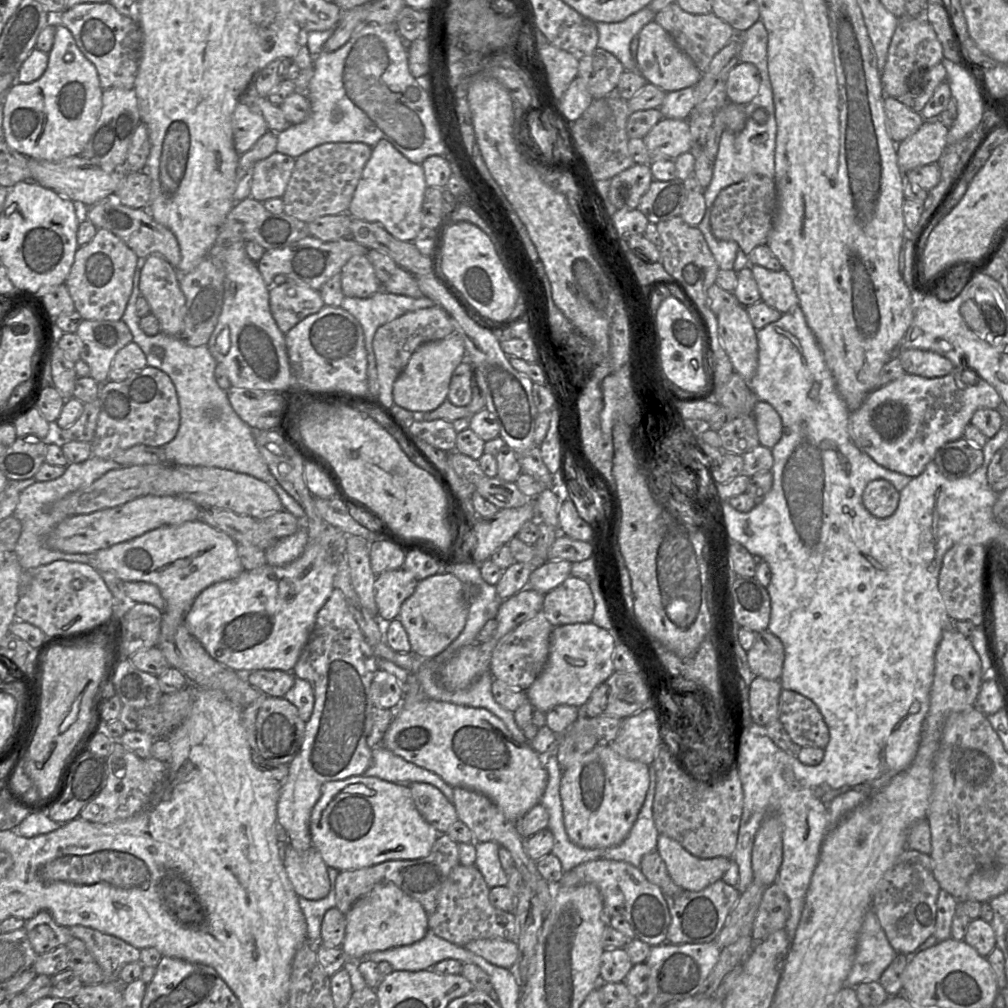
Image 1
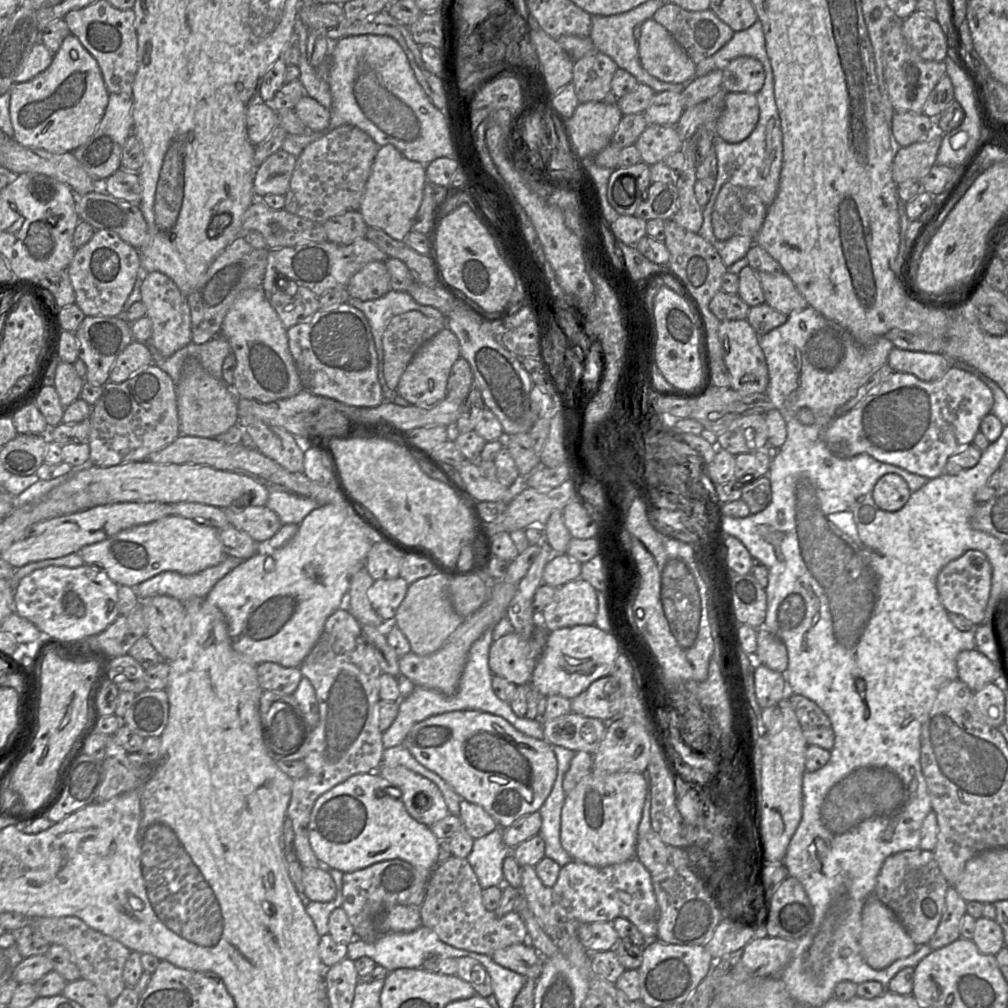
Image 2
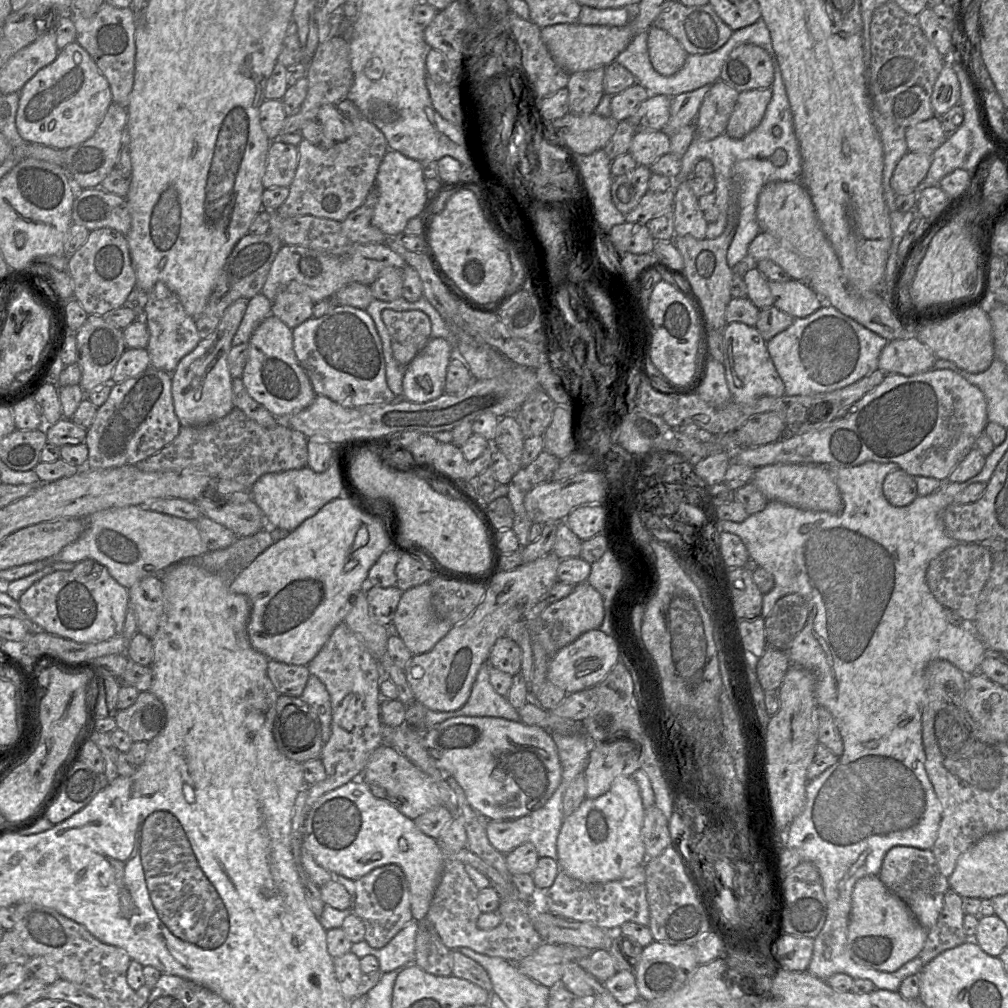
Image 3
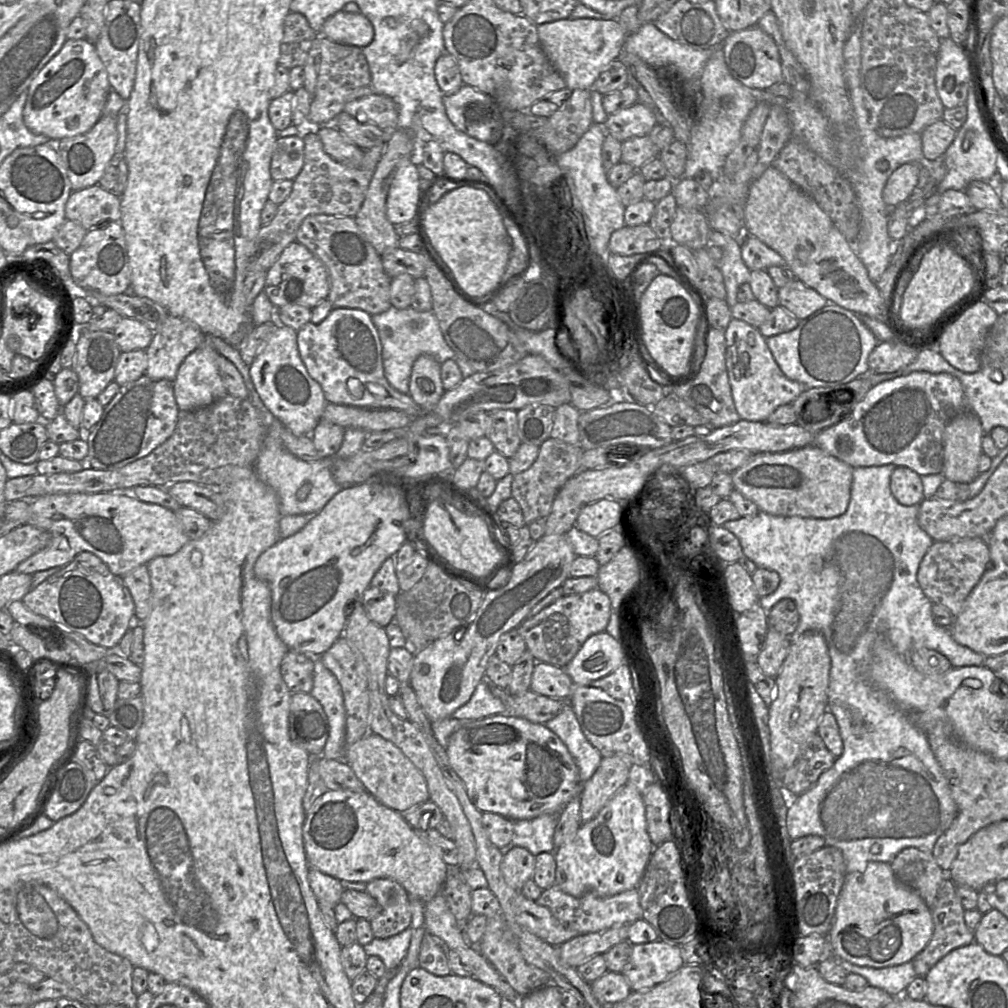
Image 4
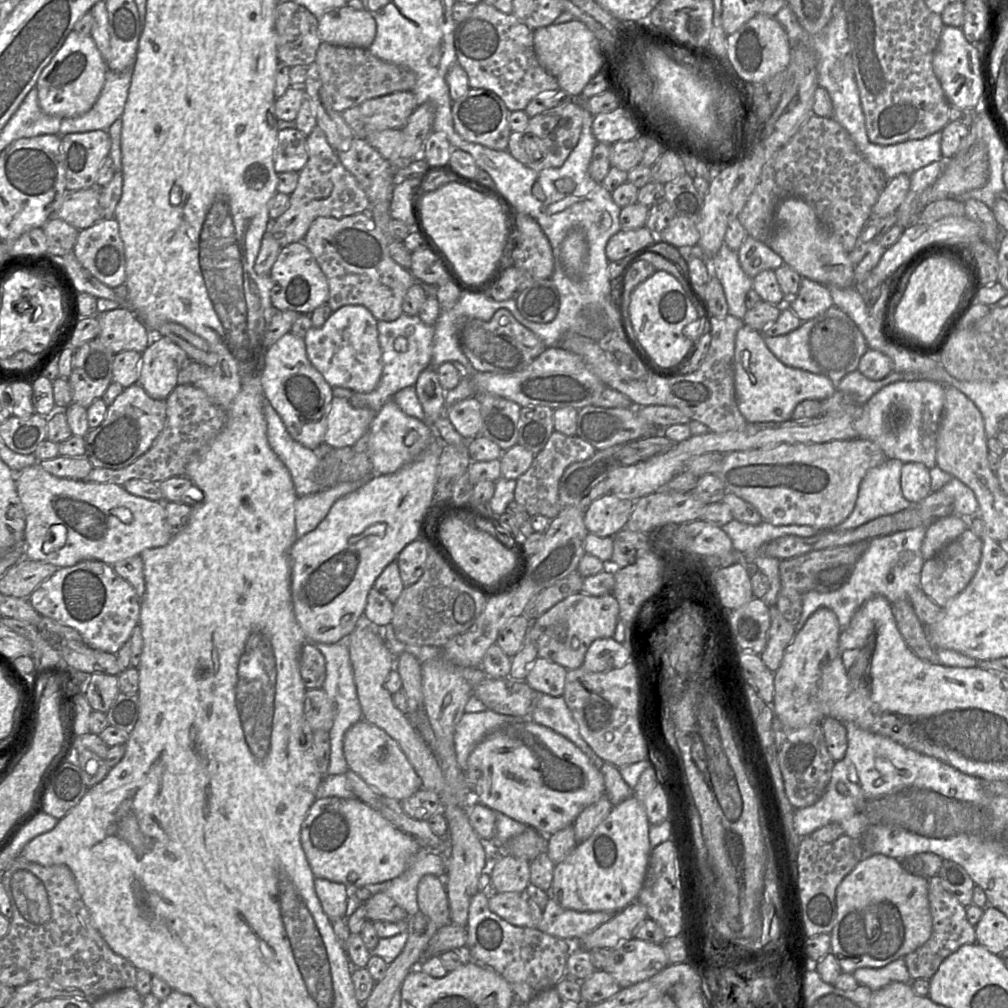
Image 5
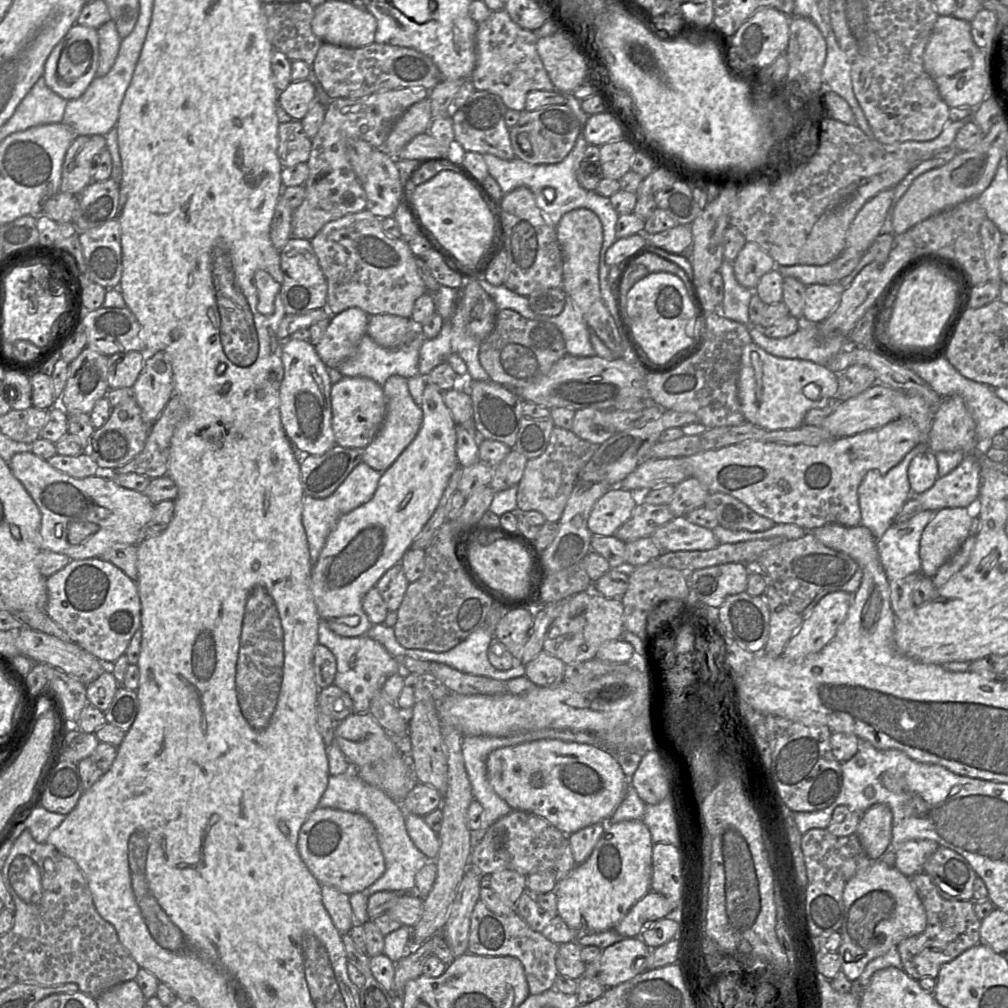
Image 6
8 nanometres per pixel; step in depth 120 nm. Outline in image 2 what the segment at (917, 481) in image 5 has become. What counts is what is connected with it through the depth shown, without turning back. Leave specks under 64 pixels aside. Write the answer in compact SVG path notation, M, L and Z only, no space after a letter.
M886 473L876 482L872 496L876 505L885 511L896 511L909 500L911 491L907 482L895 473Z

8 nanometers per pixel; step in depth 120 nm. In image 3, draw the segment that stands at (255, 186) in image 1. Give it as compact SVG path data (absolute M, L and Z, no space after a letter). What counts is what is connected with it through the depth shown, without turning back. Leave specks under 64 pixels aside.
M271 141L266 170L262 179L264 189L272 187L289 187L298 166L298 146Z

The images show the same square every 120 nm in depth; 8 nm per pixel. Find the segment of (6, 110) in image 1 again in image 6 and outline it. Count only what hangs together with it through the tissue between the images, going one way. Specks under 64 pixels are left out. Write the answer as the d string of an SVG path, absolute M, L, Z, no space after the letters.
M74 24L49 55L42 77L46 85L67 101L79 98L96 77L99 59L98 32L95 28Z

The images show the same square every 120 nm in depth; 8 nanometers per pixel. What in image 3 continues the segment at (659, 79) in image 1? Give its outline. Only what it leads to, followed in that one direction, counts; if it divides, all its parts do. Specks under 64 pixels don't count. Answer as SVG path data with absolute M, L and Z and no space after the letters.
M653 25L648 29L647 49L653 68L663 76L677 73L688 55L672 35Z

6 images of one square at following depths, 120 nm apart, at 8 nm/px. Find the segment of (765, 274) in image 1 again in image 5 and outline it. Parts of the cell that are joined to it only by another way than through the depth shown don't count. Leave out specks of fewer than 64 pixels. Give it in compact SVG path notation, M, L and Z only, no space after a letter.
M802 277L798 293L786 300L784 306L788 306L804 322L820 315L833 305L827 286Z

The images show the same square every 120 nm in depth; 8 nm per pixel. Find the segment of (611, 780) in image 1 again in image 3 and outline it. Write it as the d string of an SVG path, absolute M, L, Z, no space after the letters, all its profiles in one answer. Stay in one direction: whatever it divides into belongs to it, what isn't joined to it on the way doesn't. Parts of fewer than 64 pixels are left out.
M630 776L617 777L610 789L597 798L585 798L579 807L562 822L557 838L557 862L560 870L586 883L630 878L633 870L644 865L646 861L645 847L641 837L644 811L638 785Z

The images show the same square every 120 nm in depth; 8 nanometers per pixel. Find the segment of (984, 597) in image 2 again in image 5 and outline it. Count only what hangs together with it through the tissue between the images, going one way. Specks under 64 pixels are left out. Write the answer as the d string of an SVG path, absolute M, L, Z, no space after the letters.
M967 528L935 556L926 560L921 570L921 586L924 593L940 607L946 606L967 587L974 577L980 564L982 545L982 538Z

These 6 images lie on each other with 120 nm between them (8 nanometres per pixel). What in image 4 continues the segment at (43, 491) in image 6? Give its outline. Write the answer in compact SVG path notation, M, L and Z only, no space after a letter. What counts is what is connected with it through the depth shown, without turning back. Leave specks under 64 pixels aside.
M130 492L51 494L22 500L30 505L28 524L50 533L51 542L18 564L15 569L18 573L32 575L64 567L81 552L90 552L100 558L114 575L123 577L155 557L175 554L190 540L174 511L140 501Z

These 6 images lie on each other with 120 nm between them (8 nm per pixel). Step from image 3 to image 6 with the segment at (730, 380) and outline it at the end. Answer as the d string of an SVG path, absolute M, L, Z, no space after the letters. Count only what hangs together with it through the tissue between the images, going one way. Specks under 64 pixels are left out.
M753 341L743 349L738 398L745 421L758 427L766 430L798 428L804 423L806 413L825 406L835 397L837 389L837 374L824 365L771 355Z

